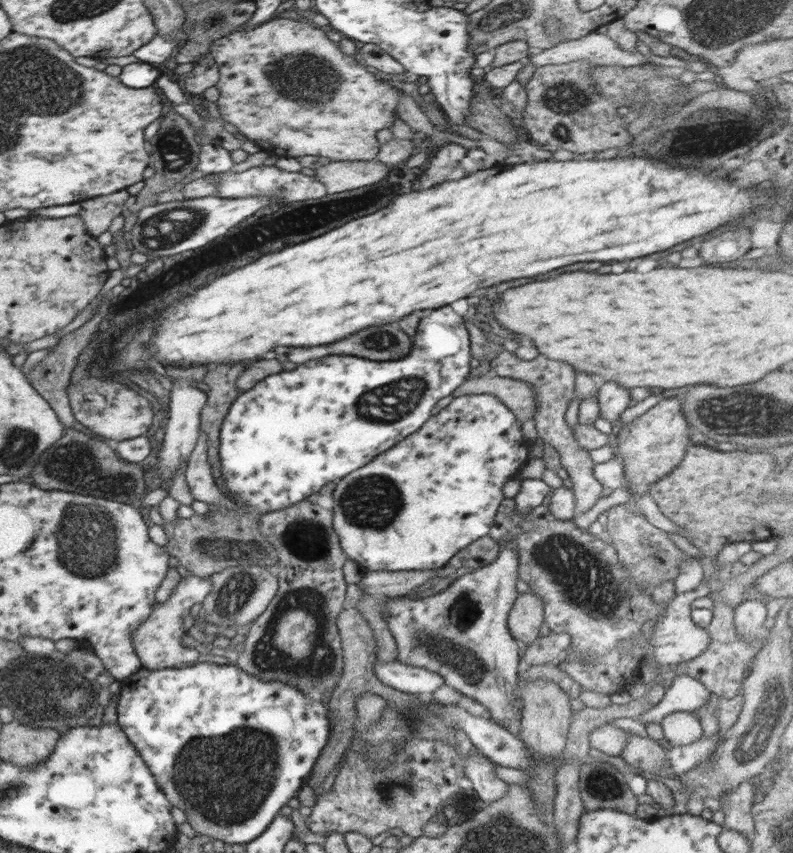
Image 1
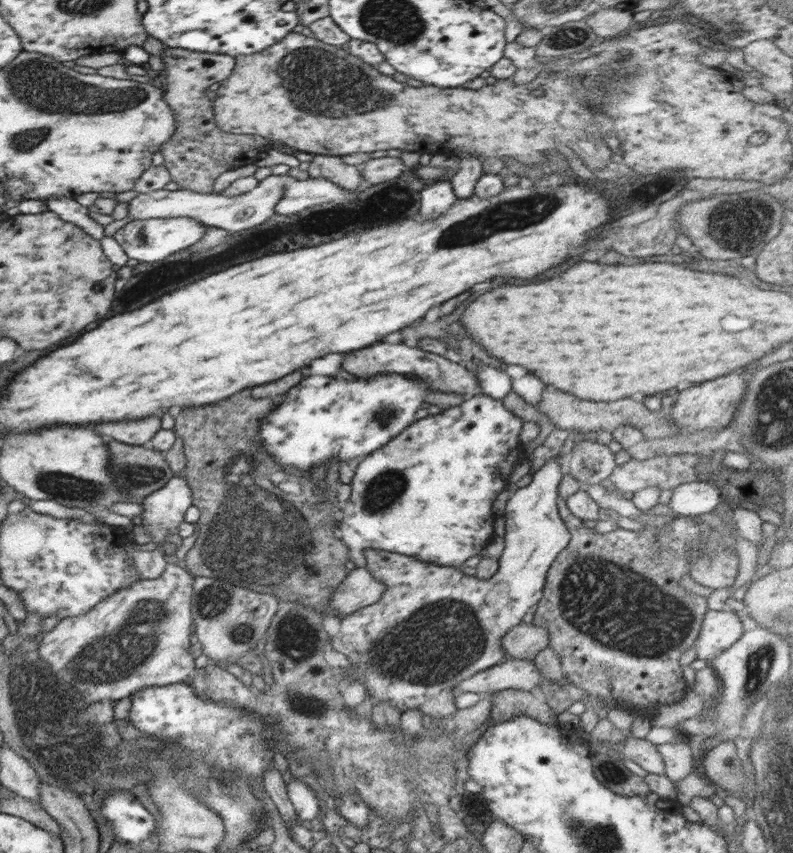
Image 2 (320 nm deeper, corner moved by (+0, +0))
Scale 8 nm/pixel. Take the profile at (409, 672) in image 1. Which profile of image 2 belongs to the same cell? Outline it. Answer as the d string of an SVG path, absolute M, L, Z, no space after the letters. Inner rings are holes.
M507 658L453 687L453 698L463 692L490 694L505 689L534 690L542 682L535 660Z

